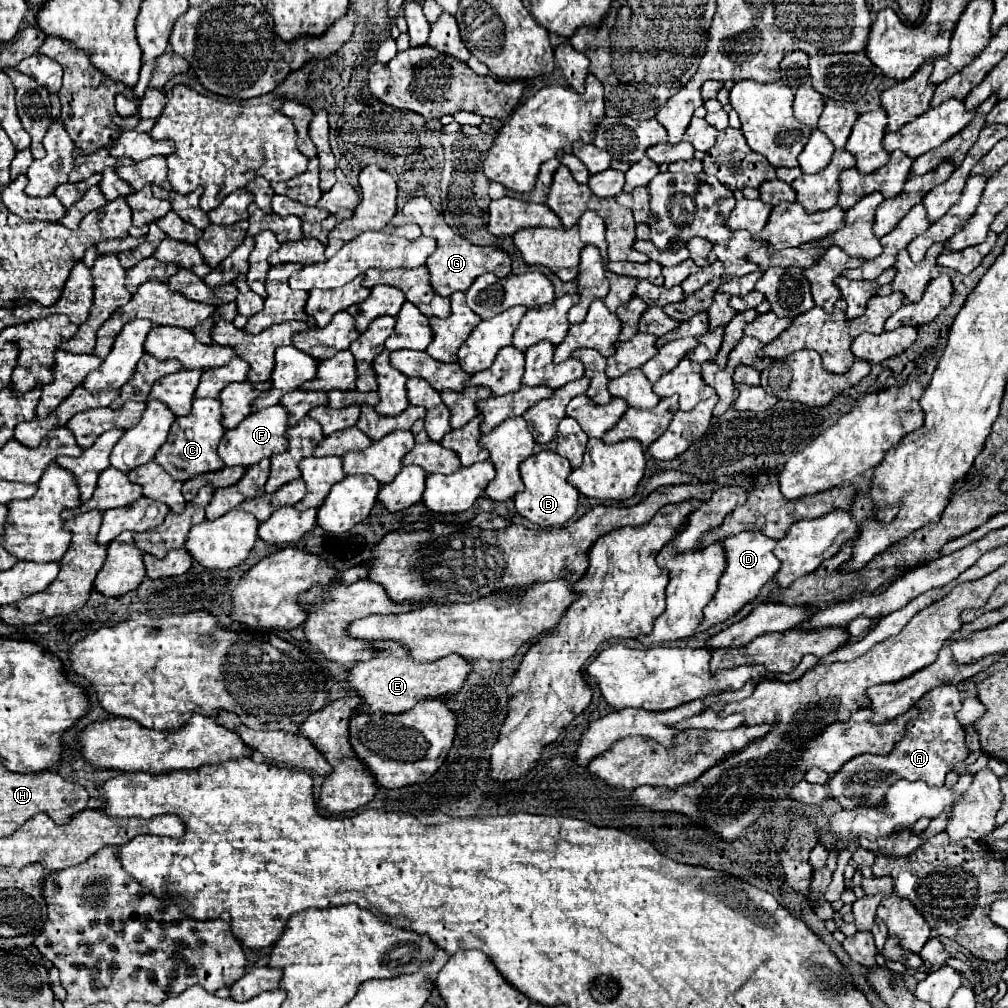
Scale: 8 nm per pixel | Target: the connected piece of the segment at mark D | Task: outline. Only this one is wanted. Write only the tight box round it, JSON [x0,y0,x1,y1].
[696,531,780,631]

